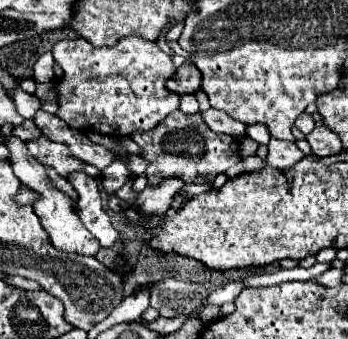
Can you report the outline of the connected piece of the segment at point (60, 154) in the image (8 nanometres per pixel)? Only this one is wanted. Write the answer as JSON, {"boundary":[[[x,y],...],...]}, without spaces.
{"boundary":[[[41,135],[39,139],[27,141],[27,149],[39,163],[53,167],[63,179],[69,179],[69,175],[75,171],[83,171],[85,163],[73,157],[67,145],[55,143],[45,135]]]}

